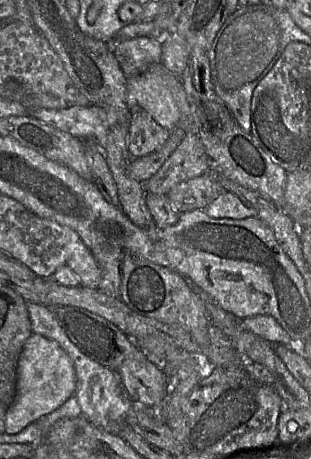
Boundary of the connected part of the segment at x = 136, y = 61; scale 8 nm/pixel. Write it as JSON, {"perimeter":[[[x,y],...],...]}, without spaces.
{"perimeter":[[[152,36],[123,40],[112,49],[127,75],[143,73],[149,65],[159,62],[161,57],[160,42]]]}

